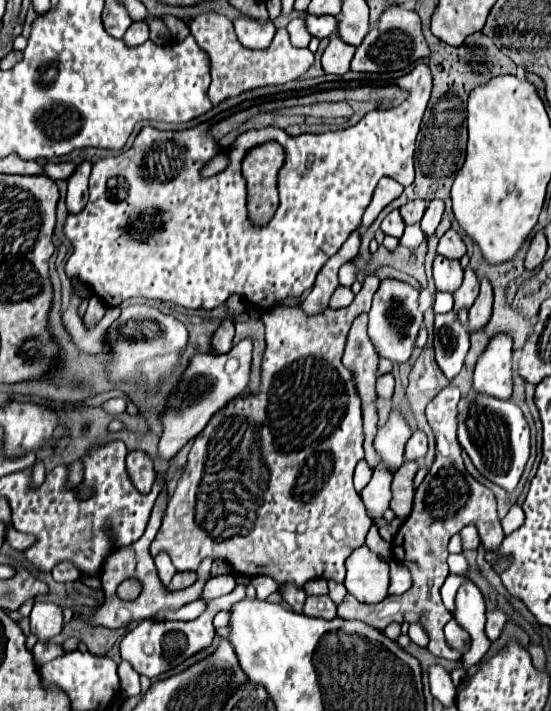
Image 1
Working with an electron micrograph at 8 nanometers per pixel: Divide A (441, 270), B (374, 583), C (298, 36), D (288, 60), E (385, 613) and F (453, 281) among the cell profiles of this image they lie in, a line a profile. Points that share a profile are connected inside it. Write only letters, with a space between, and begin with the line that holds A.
A F
B
C
D
E

